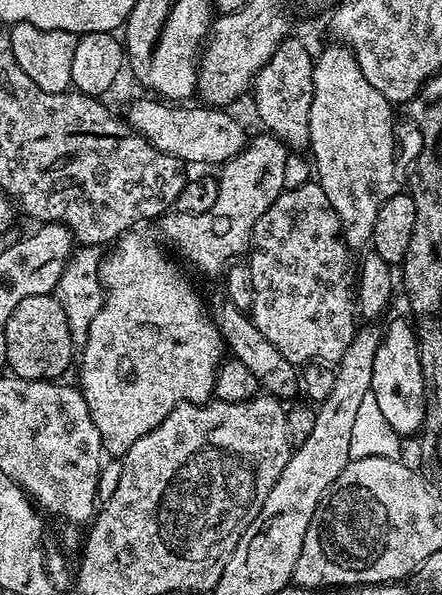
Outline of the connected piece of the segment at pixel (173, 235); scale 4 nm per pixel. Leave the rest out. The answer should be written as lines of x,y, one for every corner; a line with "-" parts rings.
272,134
261,135
265,136
257,136
254,140
252,137
242,148
241,153
238,156
233,156
227,162
229,172
220,173
217,182
219,198
215,198
215,206
211,206
211,210
203,210
203,214
183,214
174,211
160,221
162,234
181,251
183,259
190,260
201,272
224,273
230,261
234,258
244,257
253,239
255,222
268,210
271,202
275,202
275,198
279,198
279,194
285,191
283,170
286,169
286,163
291,153
290,149
286,148

